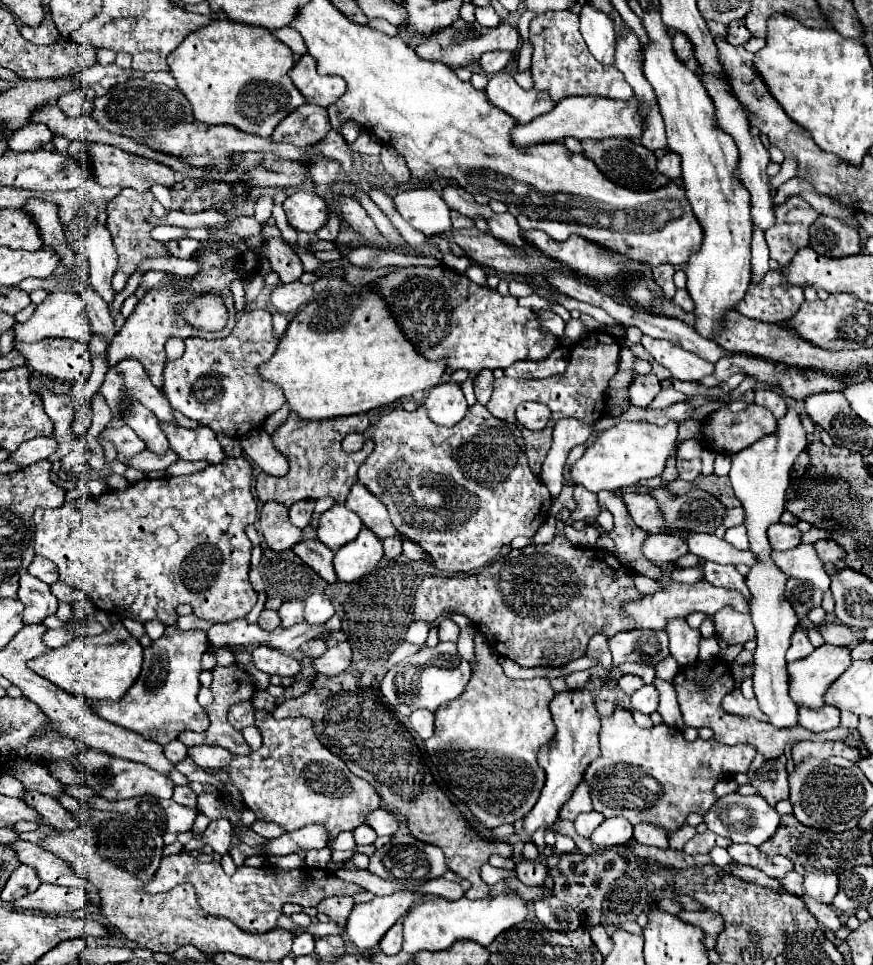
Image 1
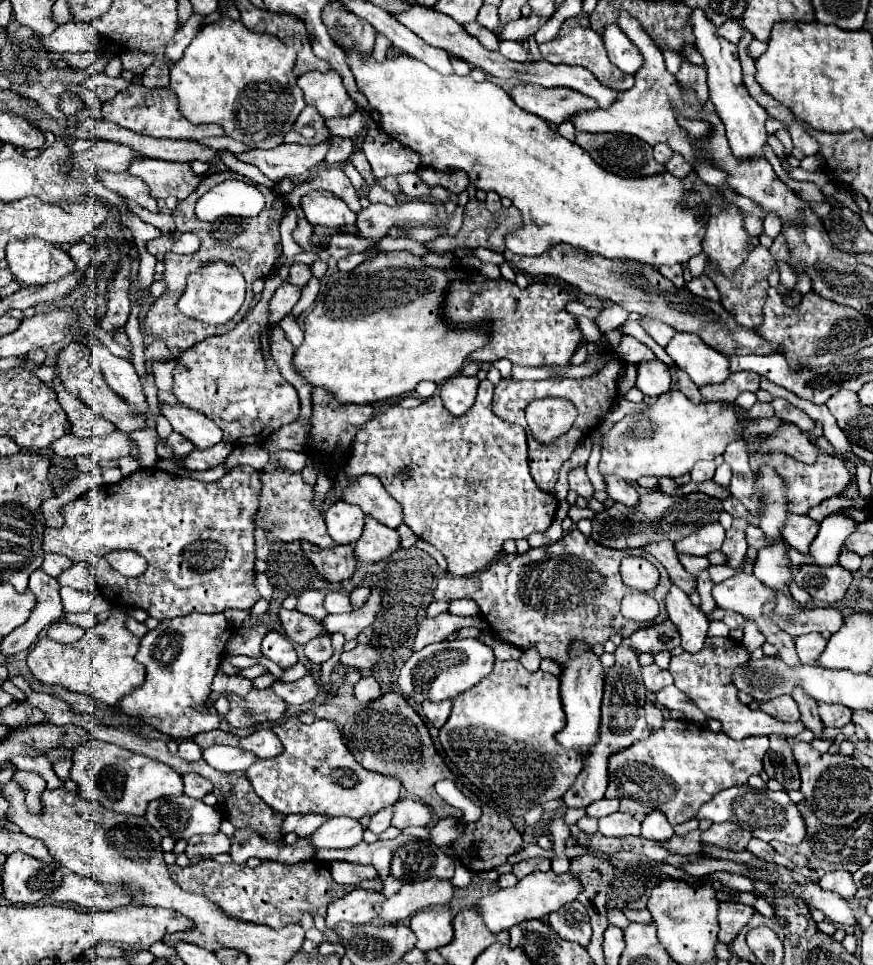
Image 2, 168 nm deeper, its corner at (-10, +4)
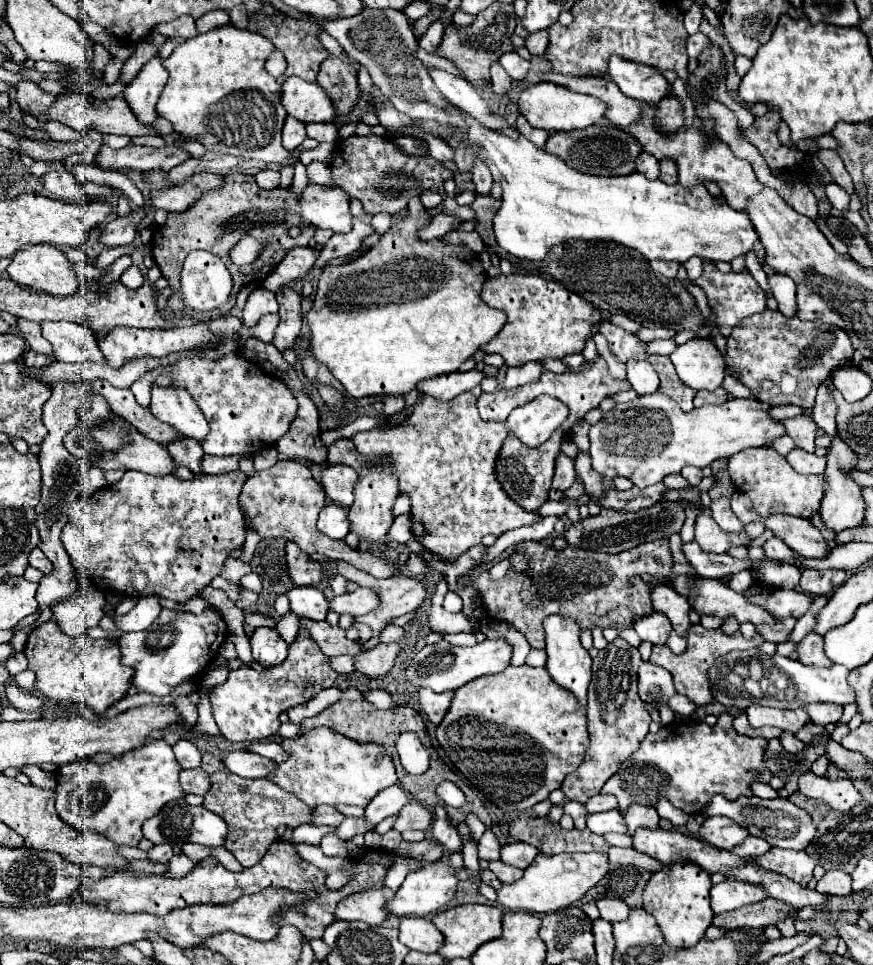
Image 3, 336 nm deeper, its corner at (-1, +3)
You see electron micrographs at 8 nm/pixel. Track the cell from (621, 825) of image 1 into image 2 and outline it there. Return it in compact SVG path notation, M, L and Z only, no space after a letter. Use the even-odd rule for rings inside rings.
M613 813L609 817L599 819L599 831L605 837L625 837L625 835L639 835L641 823L635 821L629 813Z

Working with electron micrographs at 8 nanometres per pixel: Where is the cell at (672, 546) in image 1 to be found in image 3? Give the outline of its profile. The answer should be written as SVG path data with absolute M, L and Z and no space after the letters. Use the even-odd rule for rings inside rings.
M702 510L696 518L696 538L694 540L700 544L704 552L716 552L716 554L728 552L732 546L744 546L750 542L746 532L740 532L738 536L726 536L726 532L722 532L718 524L714 524L708 510Z

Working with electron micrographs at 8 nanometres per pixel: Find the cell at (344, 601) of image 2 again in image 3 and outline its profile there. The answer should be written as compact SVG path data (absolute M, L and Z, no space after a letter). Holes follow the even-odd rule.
M356 588L354 592L348 592L348 594L342 594L342 596L334 596L330 600L330 610L332 612L350 614L350 616L368 614L376 606L378 606L378 598L374 596L374 592L370 588Z

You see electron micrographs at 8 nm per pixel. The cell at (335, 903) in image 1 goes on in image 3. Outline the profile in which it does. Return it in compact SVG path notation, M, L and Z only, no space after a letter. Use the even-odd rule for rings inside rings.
M380 888L380 890L364 890L346 896L338 902L334 916L338 920L360 920L366 924L382 924L386 920L386 902L394 896L392 890Z

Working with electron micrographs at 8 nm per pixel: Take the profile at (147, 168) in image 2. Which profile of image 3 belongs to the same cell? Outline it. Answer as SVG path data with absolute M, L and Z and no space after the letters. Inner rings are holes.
M154 170L146 174L146 180L150 184L150 202L154 208L164 208L166 212L184 212L194 198L200 196L200 192L218 188L222 184L222 176L210 174L210 172L198 172L190 178L186 178L184 184L170 184L166 186L166 172Z

